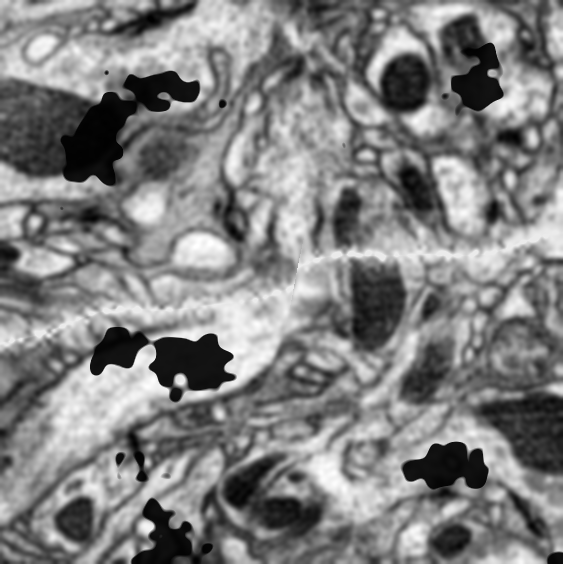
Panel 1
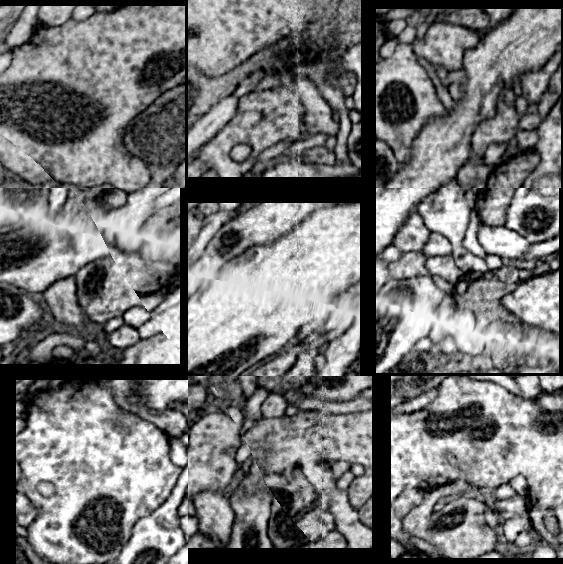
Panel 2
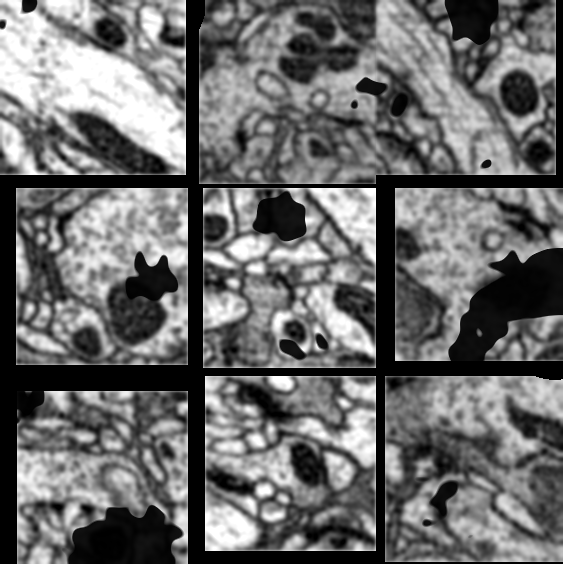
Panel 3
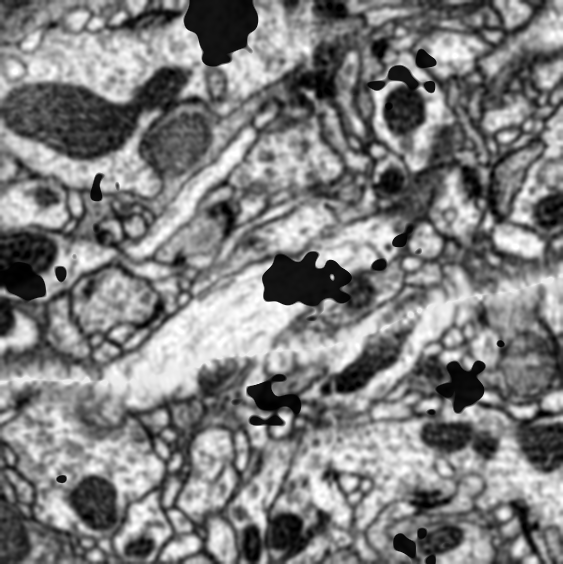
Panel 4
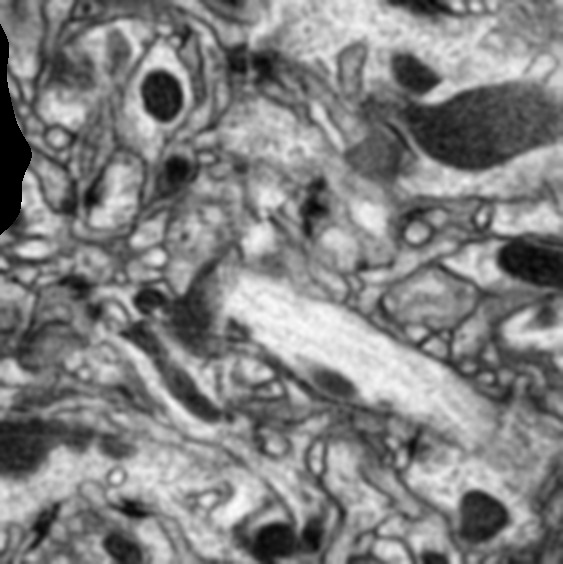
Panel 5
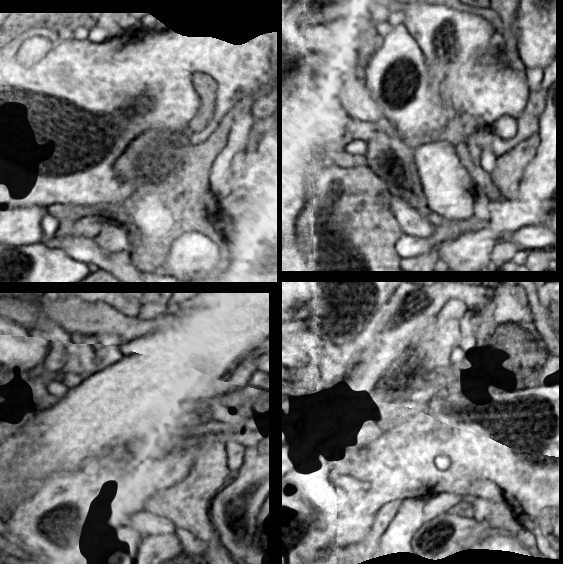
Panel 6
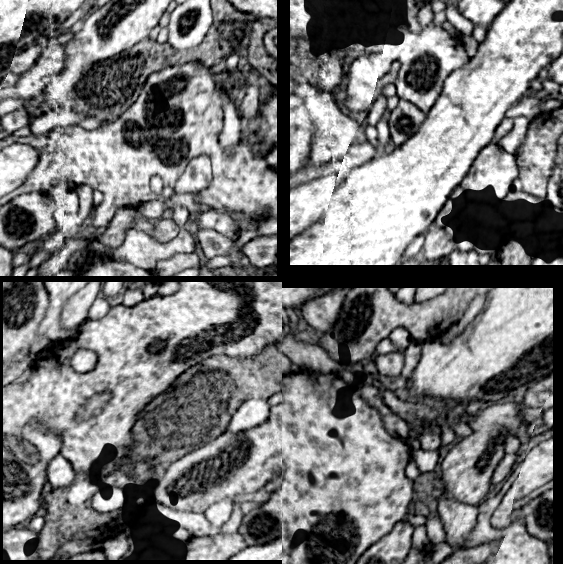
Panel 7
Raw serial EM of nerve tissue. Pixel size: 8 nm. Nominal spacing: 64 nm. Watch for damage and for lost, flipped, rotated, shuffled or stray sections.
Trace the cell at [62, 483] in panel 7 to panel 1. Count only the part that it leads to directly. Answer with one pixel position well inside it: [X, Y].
[34, 224]

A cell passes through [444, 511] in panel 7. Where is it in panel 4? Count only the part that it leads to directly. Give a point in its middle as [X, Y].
[221, 539]

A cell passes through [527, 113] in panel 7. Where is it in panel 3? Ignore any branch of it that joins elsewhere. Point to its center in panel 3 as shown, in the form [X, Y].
[418, 127]

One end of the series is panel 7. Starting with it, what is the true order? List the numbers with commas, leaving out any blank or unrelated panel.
7, 3, 2, 4, 5, 6, 1

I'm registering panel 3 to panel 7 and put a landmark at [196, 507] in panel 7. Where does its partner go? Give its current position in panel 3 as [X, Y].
[173, 18]

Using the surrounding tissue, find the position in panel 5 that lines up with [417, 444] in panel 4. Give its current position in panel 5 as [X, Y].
[141, 459]

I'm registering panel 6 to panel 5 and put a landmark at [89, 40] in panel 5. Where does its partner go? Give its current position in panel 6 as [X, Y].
[473, 29]

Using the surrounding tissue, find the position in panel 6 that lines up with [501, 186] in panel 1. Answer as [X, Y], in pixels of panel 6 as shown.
[481, 170]

